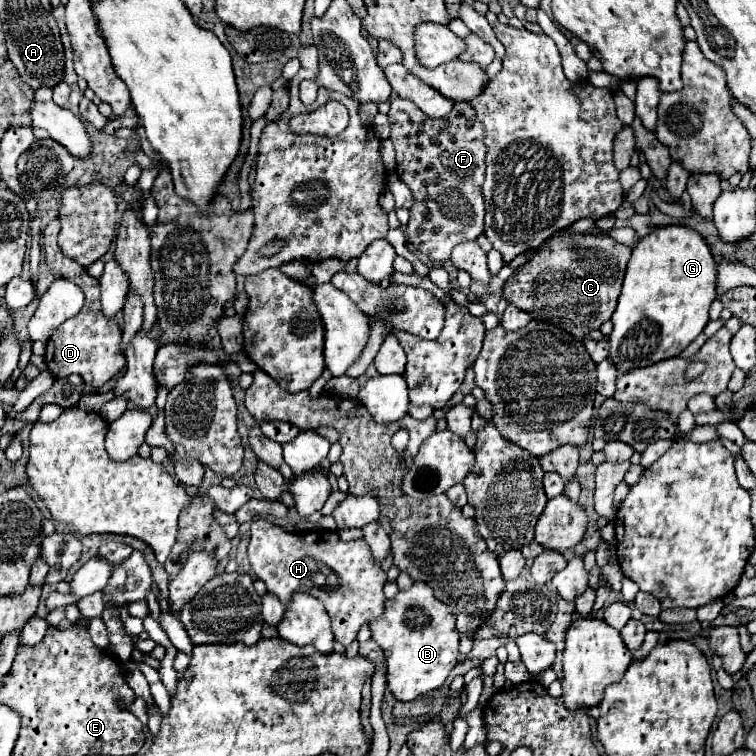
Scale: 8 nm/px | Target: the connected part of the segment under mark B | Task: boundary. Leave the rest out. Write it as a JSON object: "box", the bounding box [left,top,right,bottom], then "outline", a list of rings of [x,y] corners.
{"box":[371,582,459,702],"outline":[[[415,582],[407,592],[399,592],[395,598],[385,602],[385,616],[371,622],[371,640],[377,642],[385,652],[387,686],[393,696],[403,702],[415,700],[441,688],[459,656],[459,634],[455,632],[455,618],[451,616],[451,610],[441,600],[437,600],[433,590],[423,582]]]}

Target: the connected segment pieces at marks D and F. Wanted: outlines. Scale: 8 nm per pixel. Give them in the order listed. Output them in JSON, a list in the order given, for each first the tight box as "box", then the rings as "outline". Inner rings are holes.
[{"box":[43,217,123,388],"outline":[[[56,217],[47,224],[43,230],[43,248],[47,254],[47,268],[55,276],[65,276],[67,280],[79,284],[79,288],[85,292],[85,306],[77,316],[67,320],[47,342],[47,370],[55,378],[65,378],[69,374],[79,374],[87,384],[99,388],[113,380],[123,368],[123,352],[121,352],[121,328],[116,317],[107,318],[101,314],[101,304],[99,304],[99,282],[87,274],[87,270],[81,264],[75,264],[75,260],[65,258],[61,250],[57,248],[57,237],[60,231],[60,219]]]},{"box":[389,98,485,264],"outline":[[[393,98],[389,110],[391,122],[391,142],[397,152],[397,174],[407,184],[413,194],[413,206],[409,208],[409,222],[405,226],[407,240],[415,246],[421,256],[427,256],[433,264],[443,264],[451,260],[451,252],[459,240],[477,240],[483,234],[485,220],[485,202],[483,202],[483,180],[485,180],[485,134],[483,124],[475,116],[475,108],[471,104],[455,104],[453,110],[443,118],[429,118],[415,104]]]}]

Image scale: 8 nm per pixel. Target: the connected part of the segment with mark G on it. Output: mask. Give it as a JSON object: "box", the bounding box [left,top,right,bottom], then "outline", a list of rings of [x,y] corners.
{"box":[609,224,717,374],"outline":[[[681,224],[655,226],[647,236],[643,236],[633,248],[633,256],[627,264],[619,304],[611,318],[613,332],[609,336],[609,344],[611,344],[609,360],[617,366],[619,374],[679,356],[701,334],[701,330],[709,322],[709,306],[717,298],[715,278],[717,278],[715,258],[703,236],[693,228]]]}

